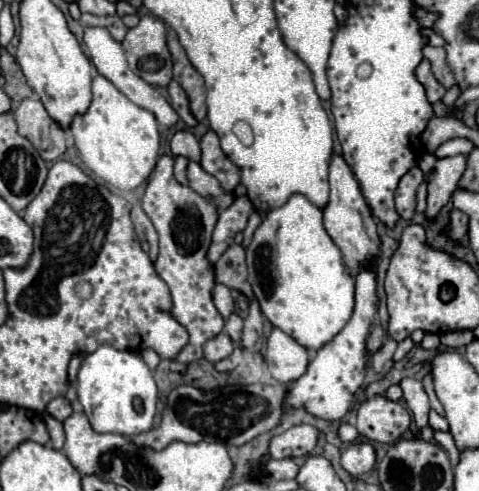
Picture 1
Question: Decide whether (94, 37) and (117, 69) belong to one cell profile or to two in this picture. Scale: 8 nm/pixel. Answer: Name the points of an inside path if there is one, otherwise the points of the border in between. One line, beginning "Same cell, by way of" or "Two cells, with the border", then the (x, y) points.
Same cell, by way of (104, 51)

